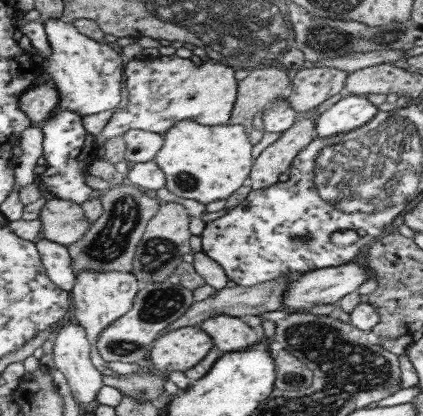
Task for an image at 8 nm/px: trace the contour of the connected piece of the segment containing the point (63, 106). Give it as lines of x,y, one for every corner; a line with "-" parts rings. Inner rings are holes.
47,18
43,24
51,56
43,59
41,69
51,75
60,96
57,110
72,110
82,117
97,112
114,111
122,105
121,94
122,62
115,47
101,44
75,30
71,22
59,18

